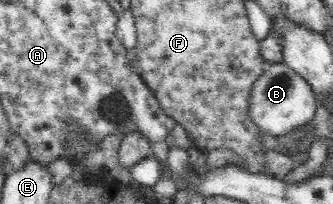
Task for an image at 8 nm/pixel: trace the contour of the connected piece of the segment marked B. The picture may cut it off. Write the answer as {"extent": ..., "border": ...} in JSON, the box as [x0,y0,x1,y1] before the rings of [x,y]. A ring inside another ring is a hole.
{"extent":[246,62,314,136],"border":[[[264,62],[261,76],[250,86],[246,102],[246,114],[252,126],[261,135],[281,136],[309,120],[314,113],[314,92],[302,76],[293,72],[285,63]]]}

